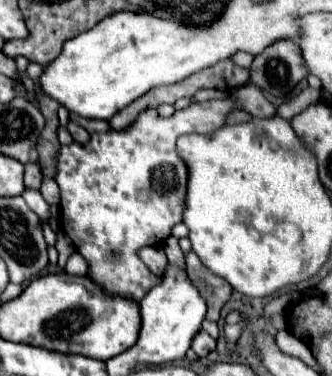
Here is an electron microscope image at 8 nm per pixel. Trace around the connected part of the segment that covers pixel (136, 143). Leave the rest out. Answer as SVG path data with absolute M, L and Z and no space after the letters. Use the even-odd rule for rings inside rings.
M248 83L232 91L236 97L232 99L216 99L216 101L204 101L194 103L192 99L180 99L174 105L182 111L176 111L172 117L160 117L156 109L142 111L132 125L128 125L122 131L104 131L104 133L92 133L86 143L70 143L62 145L56 157L56 175L54 181L60 187L60 225L64 233L72 239L78 253L82 253L88 259L88 275L94 277L94 281L110 295L124 295L140 301L156 281L160 281L156 275L148 271L144 263L138 259L138 249L146 245L160 245L170 237L170 231L176 223L182 221L184 213L184 195L186 195L186 183L188 183L188 167L184 159L176 153L176 139L180 135L188 133L214 133L224 125L224 119L234 109L242 109L250 113L252 117L268 119L276 115L276 109L266 101L262 91ZM146 191L146 199L140 199L140 193Z

